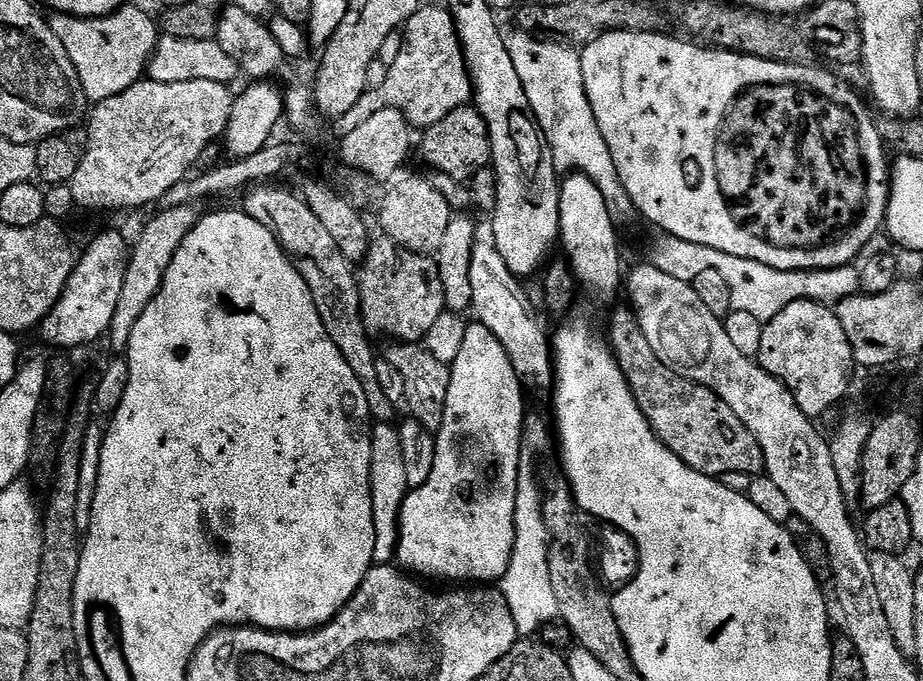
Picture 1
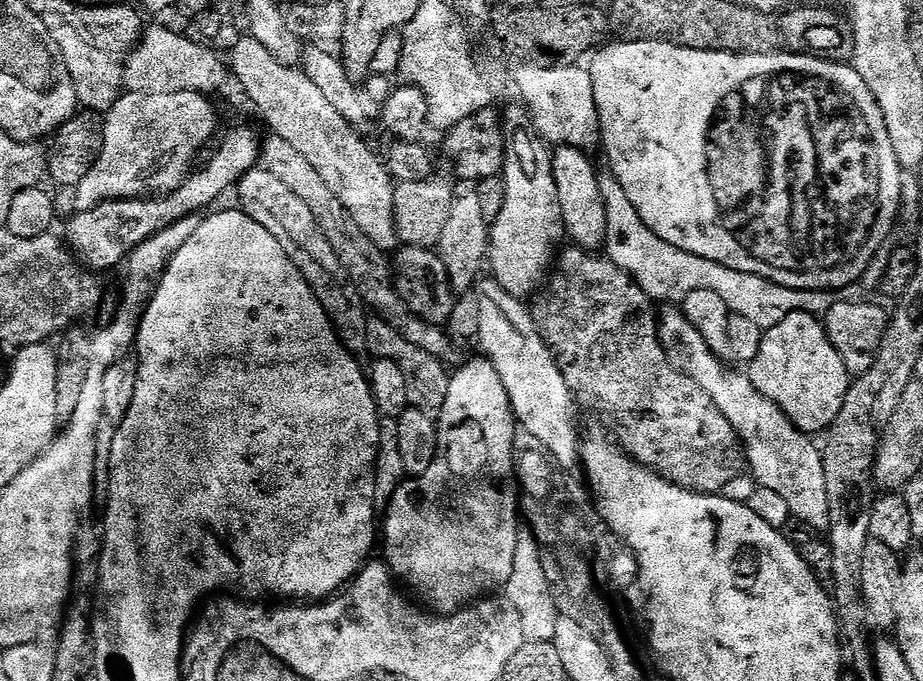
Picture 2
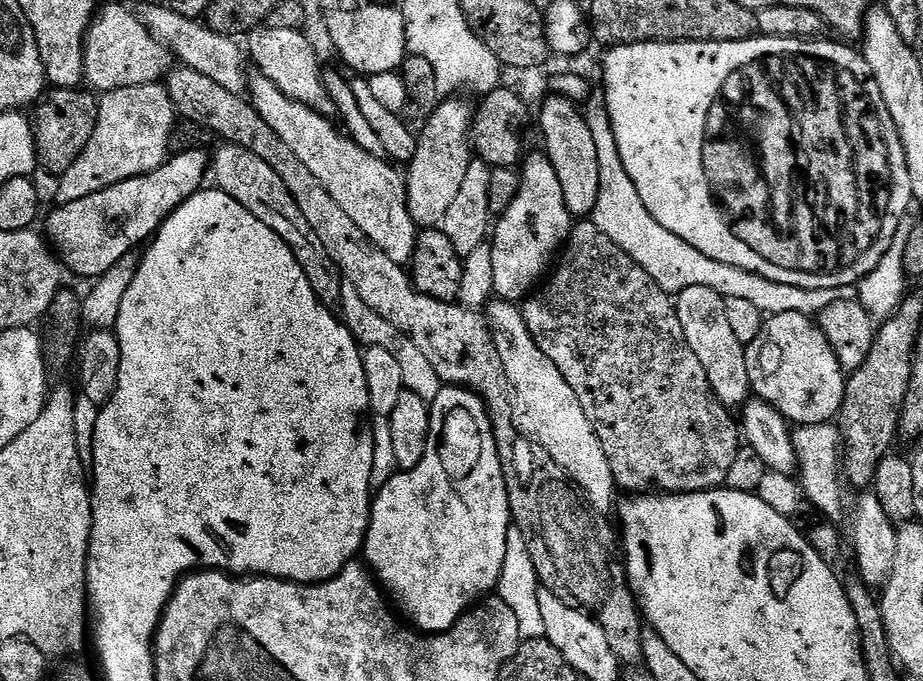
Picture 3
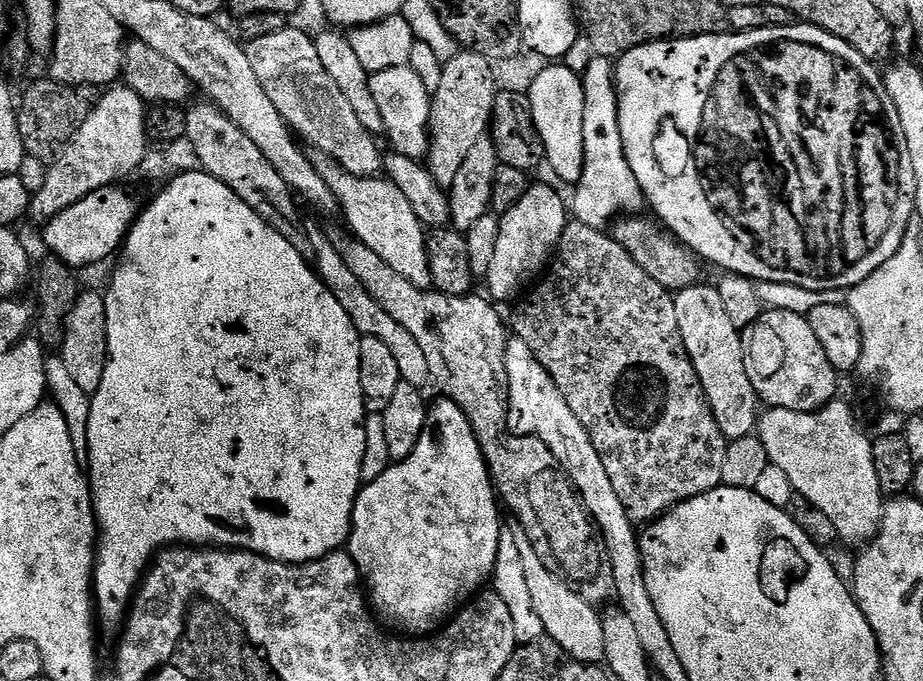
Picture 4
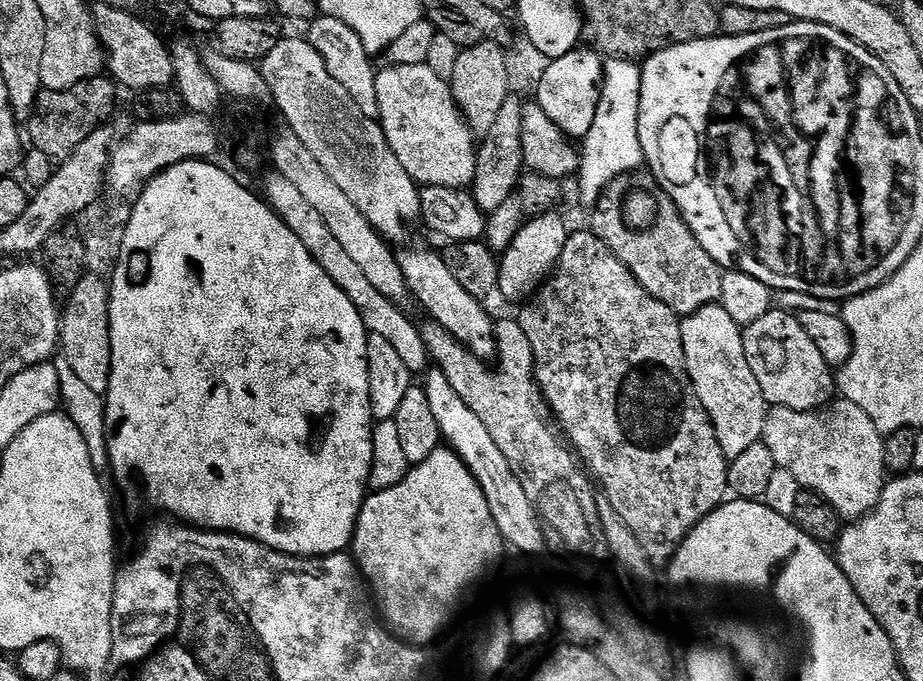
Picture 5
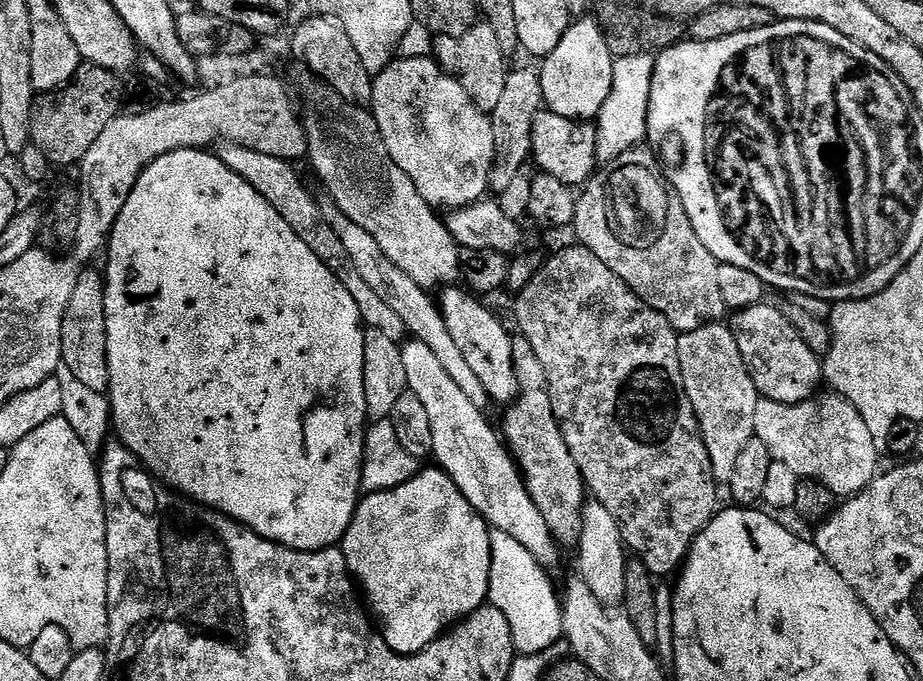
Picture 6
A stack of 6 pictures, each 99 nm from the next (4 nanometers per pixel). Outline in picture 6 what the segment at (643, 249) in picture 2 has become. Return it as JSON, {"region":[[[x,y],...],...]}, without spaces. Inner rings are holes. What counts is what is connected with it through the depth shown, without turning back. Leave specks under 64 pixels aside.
{"region":[[[652,54],[615,59],[609,98],[603,103],[596,119],[598,154],[596,159],[605,164],[631,151],[647,137],[650,86],[653,82],[655,57]]]}

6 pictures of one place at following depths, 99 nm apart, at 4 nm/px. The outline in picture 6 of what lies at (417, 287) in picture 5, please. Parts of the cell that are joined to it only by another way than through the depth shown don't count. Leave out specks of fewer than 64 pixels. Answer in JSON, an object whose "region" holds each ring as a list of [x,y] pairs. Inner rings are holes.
{"region":[[[460,286],[445,287],[444,293],[438,296],[438,307],[440,313],[444,315],[446,330],[450,330],[450,335],[454,337],[458,350],[462,350],[466,363],[482,381],[489,401],[496,403],[497,400],[501,406],[507,406],[520,394],[518,378],[514,370],[513,333],[507,332],[503,322],[486,305],[479,304],[476,301],[479,299],[471,291],[456,287]]]}

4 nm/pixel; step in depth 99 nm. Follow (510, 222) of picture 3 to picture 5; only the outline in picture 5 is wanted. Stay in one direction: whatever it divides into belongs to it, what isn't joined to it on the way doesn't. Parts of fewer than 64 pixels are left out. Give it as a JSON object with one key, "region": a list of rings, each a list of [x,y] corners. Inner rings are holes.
{"region":[[[555,211],[533,216],[520,227],[512,247],[507,248],[499,257],[499,295],[504,295],[508,300],[527,301],[544,283],[549,273],[555,269],[570,235],[570,228],[564,225],[564,220],[560,215],[559,211]]]}

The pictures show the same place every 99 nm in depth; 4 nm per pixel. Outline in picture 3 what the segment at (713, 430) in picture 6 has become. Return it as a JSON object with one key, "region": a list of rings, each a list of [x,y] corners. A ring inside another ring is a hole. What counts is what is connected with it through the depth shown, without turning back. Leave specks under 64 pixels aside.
{"region":[[[690,286],[676,294],[674,299],[678,322],[682,322],[686,342],[690,350],[698,354],[698,362],[702,362],[706,370],[706,378],[710,378],[712,393],[730,410],[743,409],[753,395],[748,369],[749,353],[746,345],[738,342],[738,337],[730,326],[725,297],[710,290],[710,286]]]}

